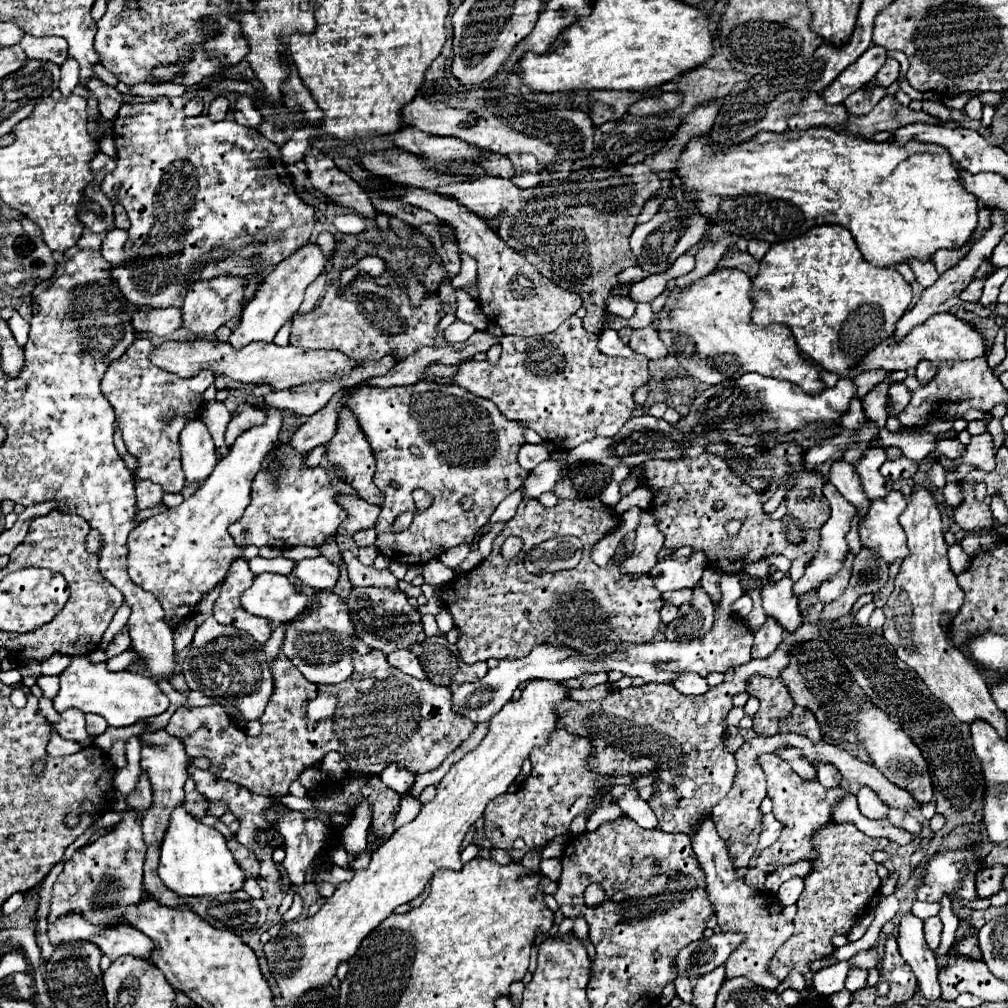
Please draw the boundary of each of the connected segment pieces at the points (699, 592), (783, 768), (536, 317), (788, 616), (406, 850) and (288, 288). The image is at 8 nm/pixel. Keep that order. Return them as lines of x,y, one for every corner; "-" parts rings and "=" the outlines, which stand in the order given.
700,583
694,587
692,601
678,607
678,615
666,627
668,641
690,641
704,637
714,625
714,603
708,599
=
774,753
760,755
760,765
766,773
768,797
774,801
772,813
782,823
782,835
778,837
778,841
774,845
770,845
768,849
764,849
758,855
758,863
756,863
758,869
772,873
780,865
788,865
788,863
794,863
798,859
814,859
816,857
816,853
812,851
812,845
810,845
812,831
816,831
816,827
822,827
824,823
832,821
830,805
834,805
846,793
846,789
842,789
842,787
826,789
818,783
818,779
806,781
806,779
798,777
792,771
792,767
=
394,187
394,193
404,195
406,203
434,213
438,219
448,219
448,223
452,223
452,227
460,231
460,251
468,253
478,263
480,307
492,323
502,327
504,335
532,337
556,331
556,327
560,327
568,317
572,317
572,313
576,313
582,305
582,299
576,293
560,289
552,281
544,279
544,275
540,275
530,263
526,263
520,253
508,247
494,231
488,231
486,223
478,215
468,211
464,205
456,205
454,199
424,189
=
784,577
776,583
770,583
768,579
762,581
762,605
766,615
772,617
786,631
796,631
804,623
804,619
798,609
798,599
792,595
792,579
=
532,679
518,701
506,703
488,721
488,733
480,745
456,761
436,785
436,797
422,805
414,821
402,825
372,853
366,869
354,871
350,881
338,885
332,897
310,919
284,923
274,939
264,945
264,957
286,1003
298,1001
314,987
328,985
340,963
350,961
362,939
376,929
398,905
416,899
438,869
460,871
460,843
488,801
506,793
522,763
538,747
544,747
556,729
556,705
568,699
568,687
560,681
=
306,243
296,253
286,257
282,263
278,263
268,273
268,279
264,279
264,283
260,285
260,291
254,295
254,299
244,307
240,323
234,329
234,333
230,335
228,343
232,343
236,349
240,349
252,341
266,341
266,343
272,341
276,331
298,311
298,307
304,299
304,289
322,273
326,261
332,255
334,255
334,251
324,253
316,243

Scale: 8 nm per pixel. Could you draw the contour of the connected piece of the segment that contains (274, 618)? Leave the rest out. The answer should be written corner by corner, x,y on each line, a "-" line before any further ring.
262,573
240,597
244,609
252,615
266,617
272,623
292,621
306,611
308,597
286,575

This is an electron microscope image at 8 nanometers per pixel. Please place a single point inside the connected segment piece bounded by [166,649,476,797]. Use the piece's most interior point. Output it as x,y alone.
379,715

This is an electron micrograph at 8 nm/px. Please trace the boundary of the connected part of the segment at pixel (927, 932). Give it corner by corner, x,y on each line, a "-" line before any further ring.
928,917
924,921
924,937
926,937
926,943
932,949
932,953
938,953
940,933
942,933
942,921
938,917

